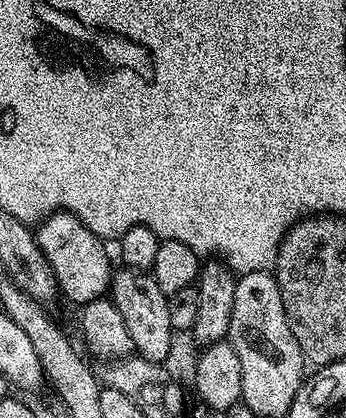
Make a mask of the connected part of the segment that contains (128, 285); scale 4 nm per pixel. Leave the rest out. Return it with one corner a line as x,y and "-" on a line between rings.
127,268
117,269
112,275
110,297
114,308
118,308
130,332
133,351
139,357
151,362
167,363
168,353
172,350
172,337
174,337
170,324
170,304
168,295
162,292
162,288
158,288
151,273

